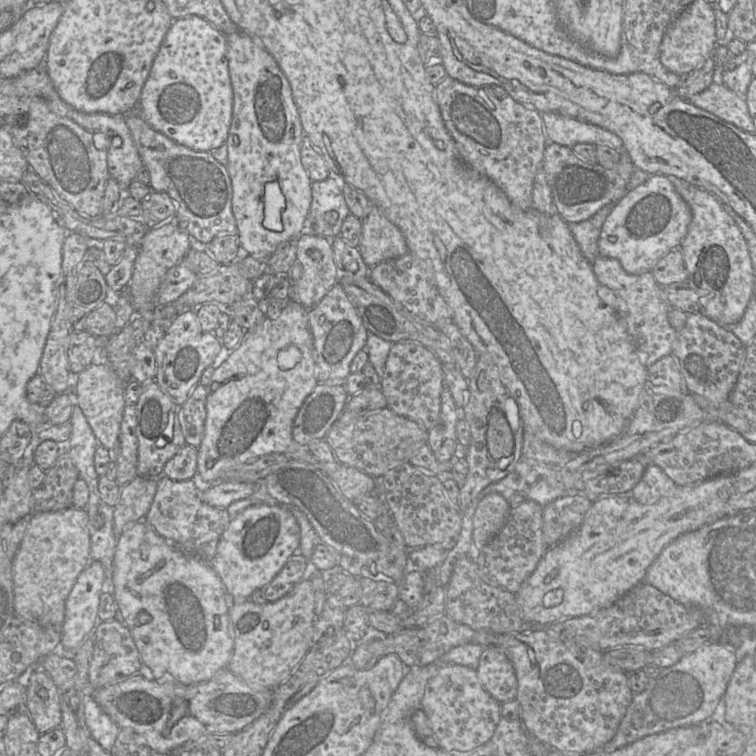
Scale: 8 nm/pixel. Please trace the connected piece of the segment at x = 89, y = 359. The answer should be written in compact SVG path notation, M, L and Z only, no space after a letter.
M87 331L71 332L68 337L67 356L70 369L79 374L91 364L108 363L104 340Z

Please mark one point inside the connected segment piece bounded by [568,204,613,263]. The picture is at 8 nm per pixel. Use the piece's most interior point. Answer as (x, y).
(586, 233)

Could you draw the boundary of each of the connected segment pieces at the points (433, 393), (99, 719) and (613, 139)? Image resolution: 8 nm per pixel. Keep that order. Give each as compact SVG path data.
M419 342L392 344L379 388L386 398L386 407L395 414L416 422L426 431L436 425L440 415L441 393L445 388L442 363Z
M92 695L83 696L83 705L86 724L92 737L110 752L121 728L104 712Z
M555 112L541 113L548 142L572 148L576 144L607 145L622 150L619 136L602 127Z

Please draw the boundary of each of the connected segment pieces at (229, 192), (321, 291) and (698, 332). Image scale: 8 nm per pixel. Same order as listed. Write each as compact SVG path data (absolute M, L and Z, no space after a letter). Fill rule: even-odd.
M139 107L124 117L143 165L149 171L150 187L153 191L167 193L174 200L176 216L190 236L209 243L219 236L238 234L232 210L233 188L227 166L217 161L209 151L190 149L155 130Z
M304 231L296 239L296 247L303 275L290 286L289 300L310 310L339 282L332 240Z
M699 312L687 313L684 327L677 330L671 355L675 358L687 390L713 405L724 403L733 390L746 356L746 346L728 328Z

